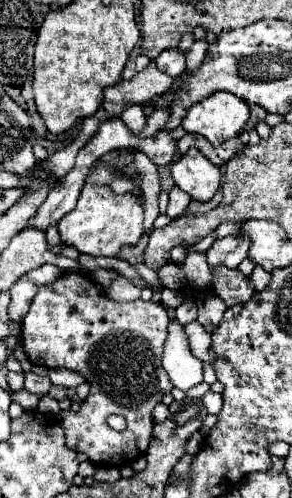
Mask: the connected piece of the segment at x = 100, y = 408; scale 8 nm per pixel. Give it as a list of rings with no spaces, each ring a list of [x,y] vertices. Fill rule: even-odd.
[[[63,273],[51,285],[39,287],[29,313],[21,323],[21,341],[31,363],[41,367],[65,367],[83,375],[89,381],[89,399],[83,401],[77,413],[61,411],[61,427],[65,429],[67,445],[79,453],[89,455],[89,459],[99,467],[121,467],[131,465],[135,459],[145,455],[147,445],[151,441],[153,431],[153,407],[163,399],[163,395],[171,393],[173,385],[169,375],[161,365],[161,351],[167,339],[169,317],[167,311],[153,301],[131,301],[131,303],[113,303],[103,295],[103,287],[91,279],[91,275],[81,273]],[[109,415],[121,415],[127,421],[125,431],[113,431],[107,425]]]

